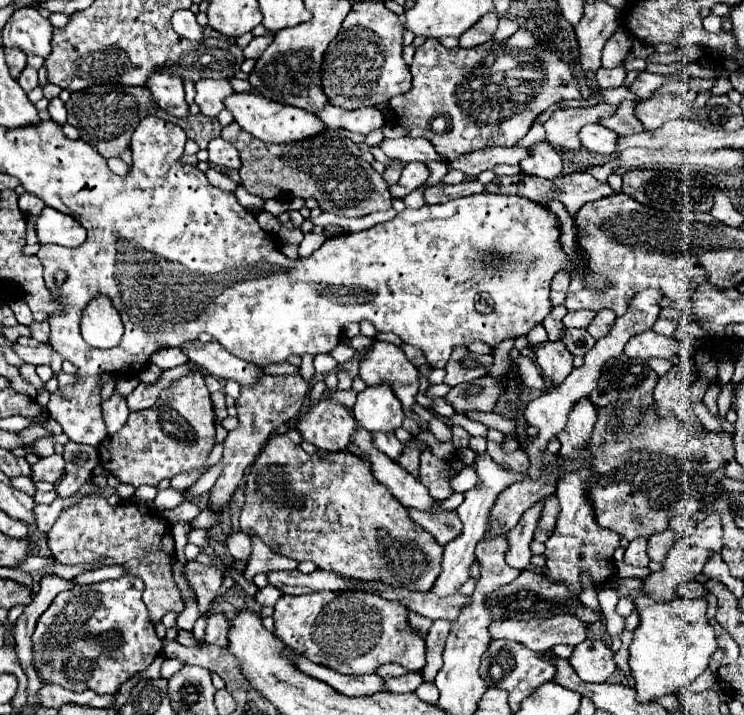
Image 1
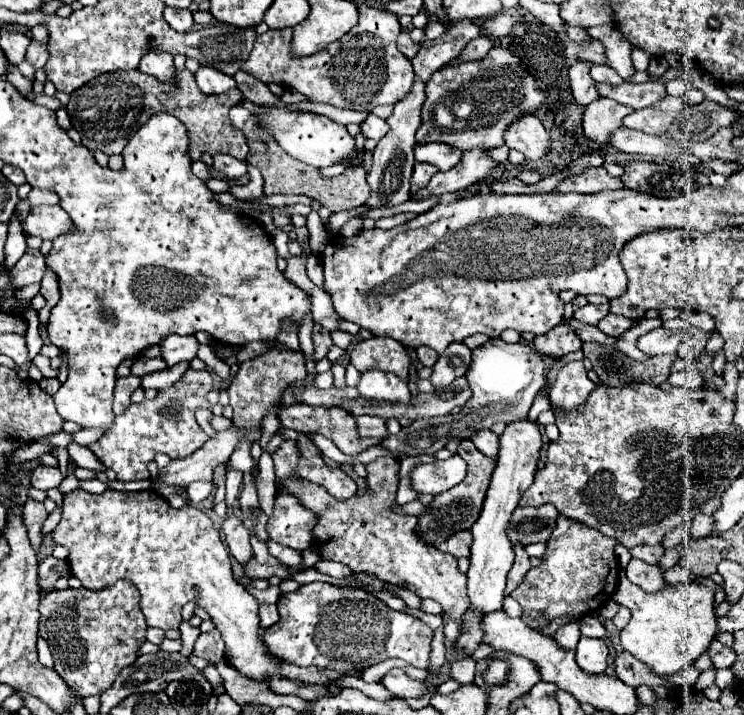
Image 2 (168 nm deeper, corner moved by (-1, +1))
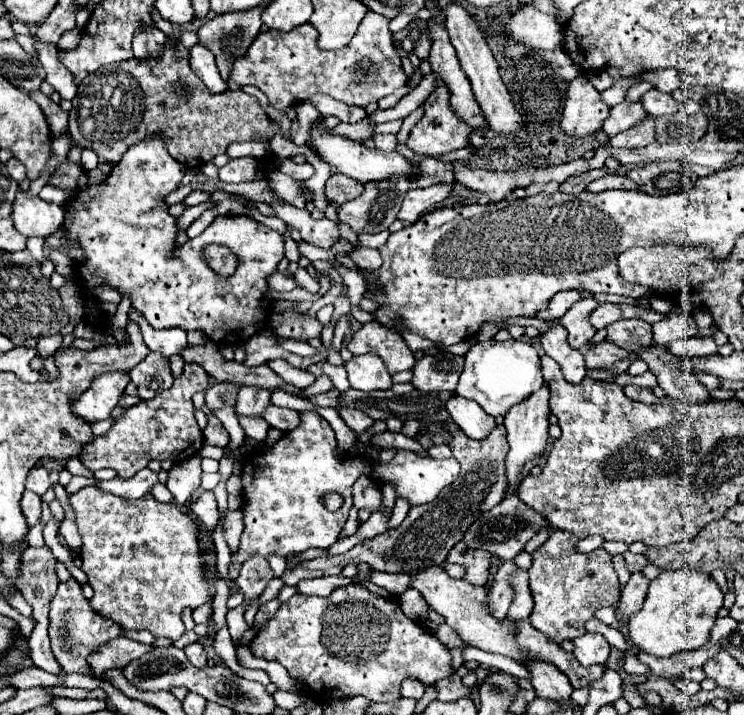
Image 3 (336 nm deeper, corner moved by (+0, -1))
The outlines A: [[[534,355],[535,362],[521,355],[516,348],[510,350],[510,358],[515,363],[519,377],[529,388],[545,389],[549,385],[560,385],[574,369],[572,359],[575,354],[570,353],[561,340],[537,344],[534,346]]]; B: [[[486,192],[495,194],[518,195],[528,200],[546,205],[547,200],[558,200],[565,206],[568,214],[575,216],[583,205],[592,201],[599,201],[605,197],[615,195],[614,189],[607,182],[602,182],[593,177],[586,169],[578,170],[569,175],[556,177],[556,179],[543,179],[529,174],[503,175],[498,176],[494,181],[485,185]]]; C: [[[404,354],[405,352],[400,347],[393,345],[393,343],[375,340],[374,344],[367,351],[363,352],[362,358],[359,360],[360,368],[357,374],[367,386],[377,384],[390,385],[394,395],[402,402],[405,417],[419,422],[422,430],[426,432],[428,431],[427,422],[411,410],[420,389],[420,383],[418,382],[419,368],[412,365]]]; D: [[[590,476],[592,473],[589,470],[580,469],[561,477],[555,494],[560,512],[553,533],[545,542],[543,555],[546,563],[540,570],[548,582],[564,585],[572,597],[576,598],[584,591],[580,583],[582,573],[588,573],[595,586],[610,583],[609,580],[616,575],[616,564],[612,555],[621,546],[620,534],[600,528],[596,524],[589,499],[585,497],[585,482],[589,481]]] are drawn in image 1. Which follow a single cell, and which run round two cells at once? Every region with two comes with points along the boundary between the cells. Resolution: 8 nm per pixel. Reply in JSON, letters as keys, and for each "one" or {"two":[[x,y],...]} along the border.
{"A":{"two":[[535,362],[541,374],[548,385]]},"B":"one","C":"one","D":"one"}

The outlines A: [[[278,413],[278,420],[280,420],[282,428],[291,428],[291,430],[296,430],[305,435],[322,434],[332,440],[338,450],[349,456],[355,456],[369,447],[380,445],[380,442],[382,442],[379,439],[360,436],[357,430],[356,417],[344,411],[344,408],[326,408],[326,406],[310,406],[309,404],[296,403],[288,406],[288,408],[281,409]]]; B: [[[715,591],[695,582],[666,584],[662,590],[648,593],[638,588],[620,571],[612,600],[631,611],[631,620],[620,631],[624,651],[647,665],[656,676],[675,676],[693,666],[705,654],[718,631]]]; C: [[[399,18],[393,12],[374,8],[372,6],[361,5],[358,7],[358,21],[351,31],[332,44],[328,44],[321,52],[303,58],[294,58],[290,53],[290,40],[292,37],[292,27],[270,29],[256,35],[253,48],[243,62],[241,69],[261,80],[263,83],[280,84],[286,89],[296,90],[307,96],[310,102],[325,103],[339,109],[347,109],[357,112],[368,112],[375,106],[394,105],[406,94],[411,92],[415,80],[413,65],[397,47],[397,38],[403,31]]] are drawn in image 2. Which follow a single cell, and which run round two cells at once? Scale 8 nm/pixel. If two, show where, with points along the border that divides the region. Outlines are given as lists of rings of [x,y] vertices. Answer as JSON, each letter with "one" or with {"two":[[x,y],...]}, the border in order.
{"A":"one","B":"one","C":"one"}

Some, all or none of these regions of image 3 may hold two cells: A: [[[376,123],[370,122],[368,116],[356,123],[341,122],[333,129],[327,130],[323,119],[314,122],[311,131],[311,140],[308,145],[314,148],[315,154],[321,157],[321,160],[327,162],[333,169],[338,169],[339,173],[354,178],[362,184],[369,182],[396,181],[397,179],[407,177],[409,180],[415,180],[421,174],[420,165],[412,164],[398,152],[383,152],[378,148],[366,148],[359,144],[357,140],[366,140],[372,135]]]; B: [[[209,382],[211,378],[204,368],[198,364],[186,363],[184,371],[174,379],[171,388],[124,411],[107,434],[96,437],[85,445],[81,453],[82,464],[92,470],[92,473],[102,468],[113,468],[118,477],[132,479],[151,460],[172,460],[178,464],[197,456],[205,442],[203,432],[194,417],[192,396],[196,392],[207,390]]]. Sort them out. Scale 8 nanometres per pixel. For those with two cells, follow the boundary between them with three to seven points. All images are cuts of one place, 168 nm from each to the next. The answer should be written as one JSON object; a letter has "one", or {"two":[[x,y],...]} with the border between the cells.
{"A":{"two":[[327,131],[333,134],[345,135],[356,141]]},"B":"one"}

